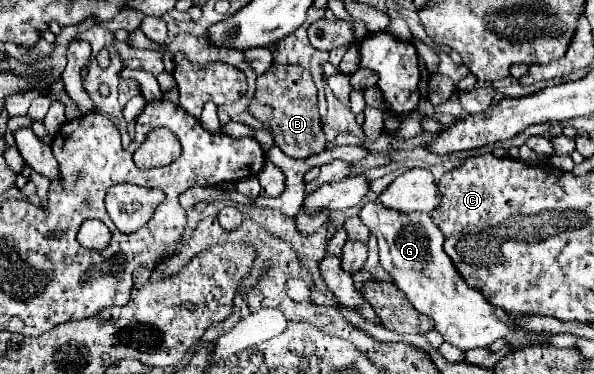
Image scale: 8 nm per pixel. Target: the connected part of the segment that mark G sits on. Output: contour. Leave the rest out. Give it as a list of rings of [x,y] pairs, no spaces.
[[[366,203],[360,209],[360,219],[378,237],[380,265],[390,273],[394,285],[408,297],[414,309],[434,319],[436,331],[444,337],[446,343],[462,351],[490,347],[500,337],[518,349],[544,343],[534,335],[520,335],[504,309],[490,305],[484,301],[482,293],[476,293],[476,289],[468,289],[468,285],[464,285],[464,279],[456,275],[456,267],[444,253],[444,235],[432,223],[430,215],[414,213],[410,217],[406,213],[396,213],[380,203]]]

